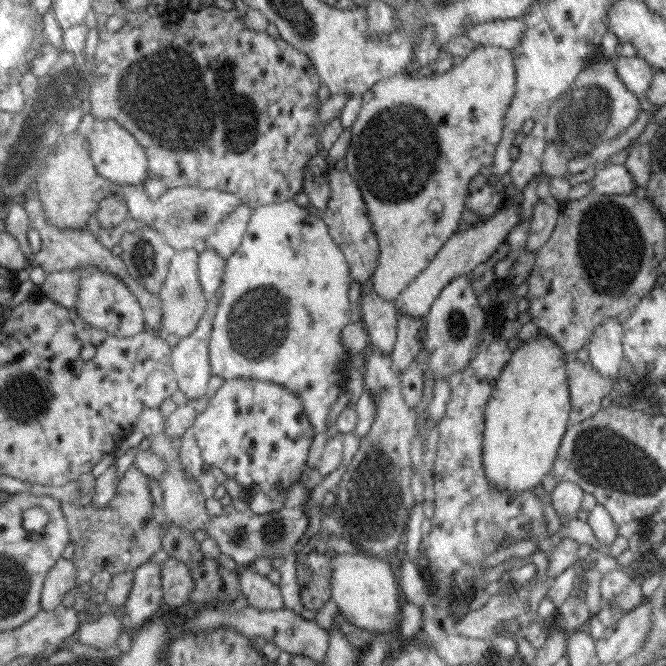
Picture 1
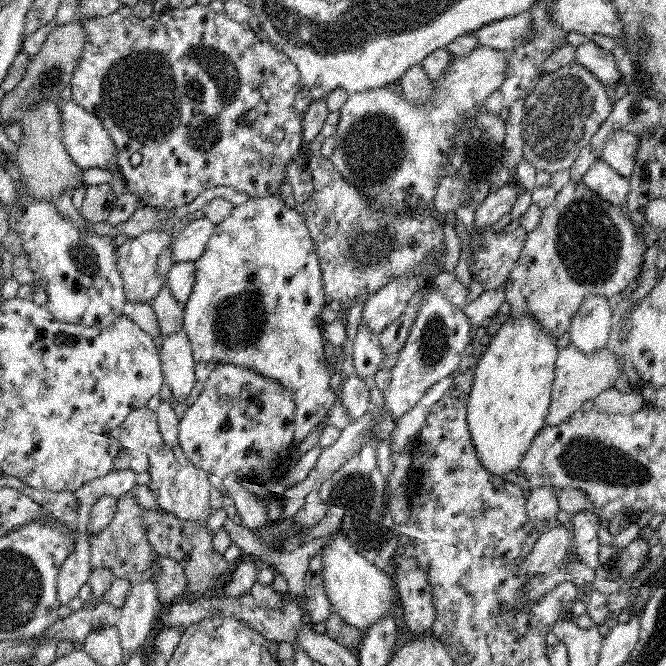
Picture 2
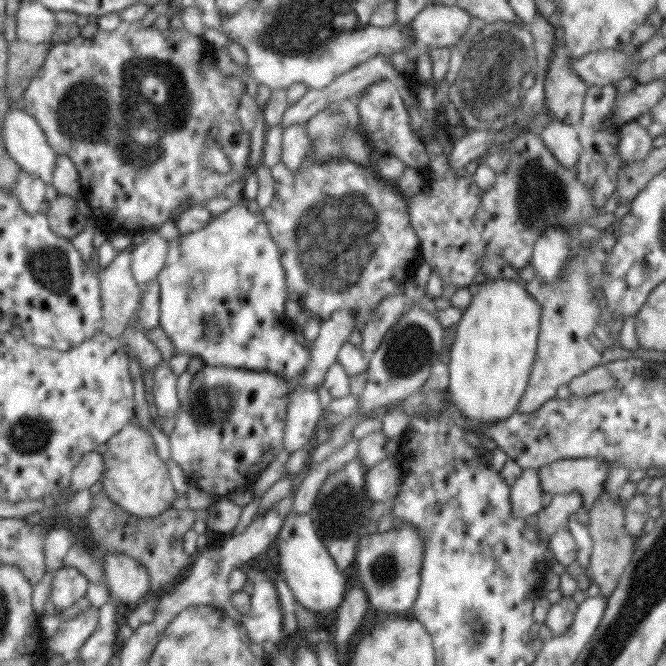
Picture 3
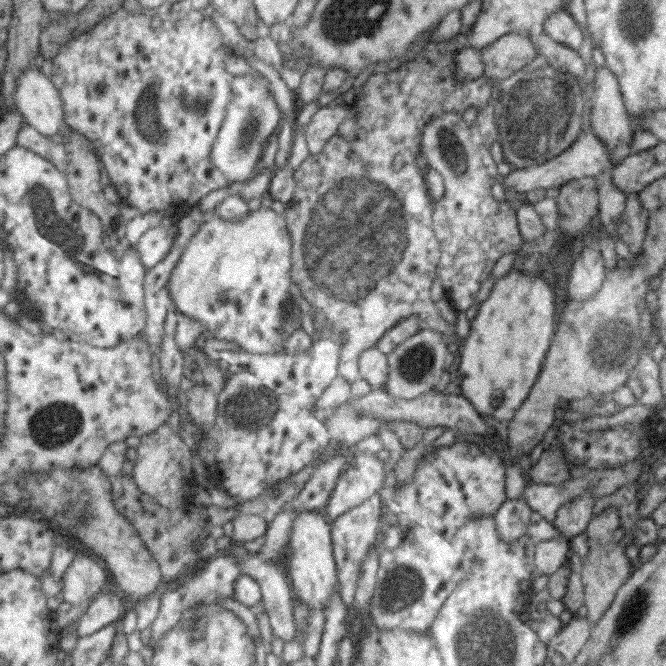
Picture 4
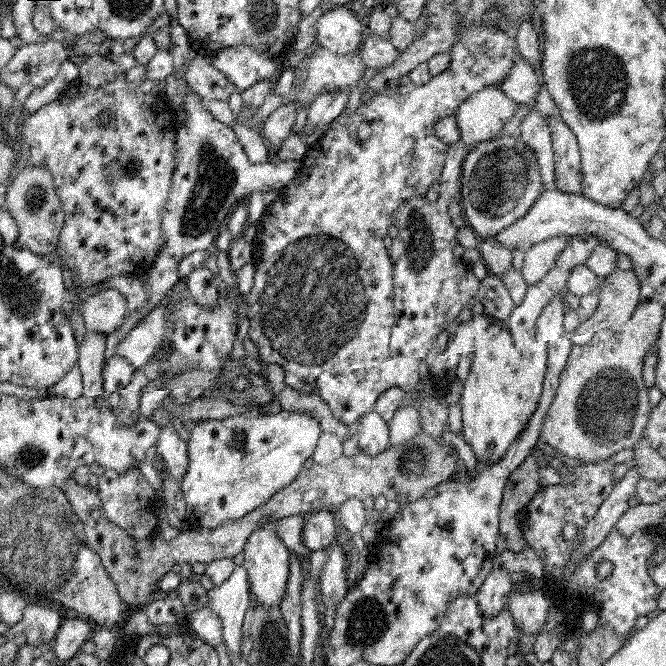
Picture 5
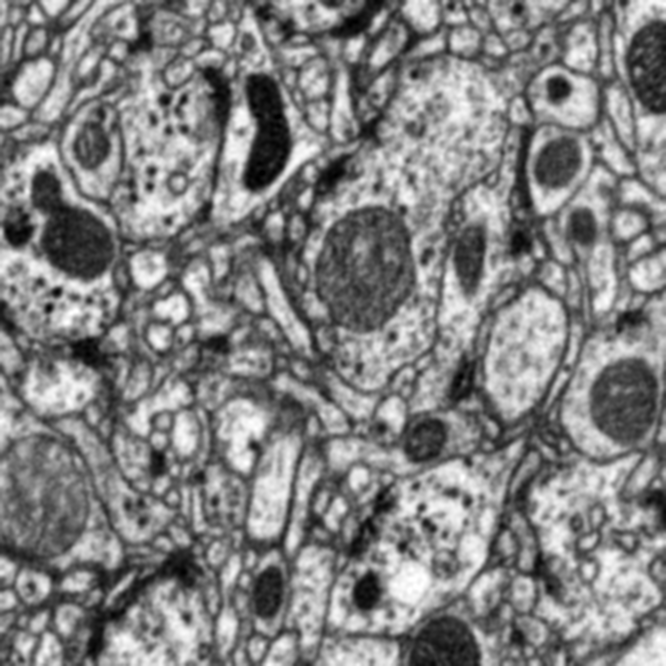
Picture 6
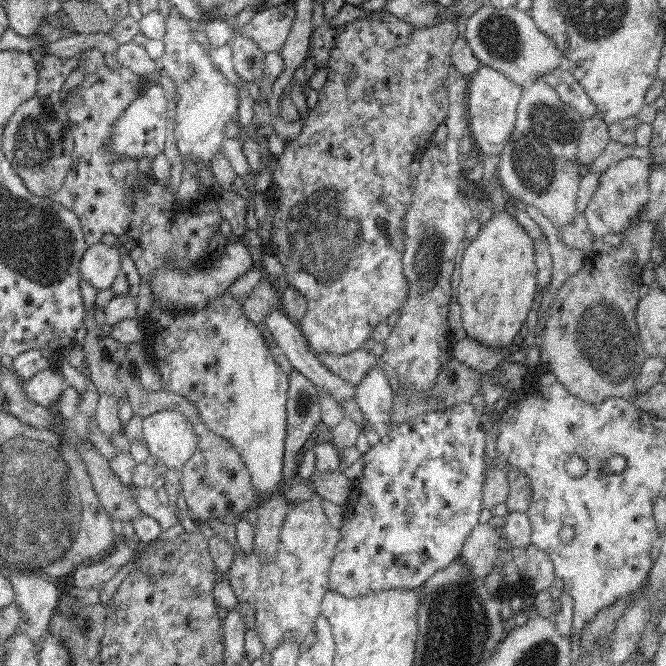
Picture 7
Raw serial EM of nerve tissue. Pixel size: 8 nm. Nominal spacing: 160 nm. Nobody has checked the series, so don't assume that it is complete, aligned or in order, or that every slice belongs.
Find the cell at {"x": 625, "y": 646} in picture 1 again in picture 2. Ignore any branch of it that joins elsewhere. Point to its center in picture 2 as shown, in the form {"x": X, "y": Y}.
{"x": 620, "y": 642}

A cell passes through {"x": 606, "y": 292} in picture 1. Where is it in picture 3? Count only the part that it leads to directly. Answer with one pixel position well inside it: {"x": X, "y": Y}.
{"x": 536, "y": 192}

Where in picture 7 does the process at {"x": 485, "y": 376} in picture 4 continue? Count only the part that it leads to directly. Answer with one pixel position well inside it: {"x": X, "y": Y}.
{"x": 498, "y": 277}

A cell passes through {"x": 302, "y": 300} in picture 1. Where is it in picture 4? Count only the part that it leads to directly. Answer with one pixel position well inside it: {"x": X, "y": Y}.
{"x": 234, "y": 275}

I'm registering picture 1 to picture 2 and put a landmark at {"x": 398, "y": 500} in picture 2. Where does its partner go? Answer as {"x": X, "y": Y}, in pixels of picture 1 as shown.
{"x": 411, "y": 503}

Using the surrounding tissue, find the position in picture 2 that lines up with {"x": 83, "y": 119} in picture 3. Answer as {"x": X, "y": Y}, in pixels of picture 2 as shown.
{"x": 120, "y": 102}

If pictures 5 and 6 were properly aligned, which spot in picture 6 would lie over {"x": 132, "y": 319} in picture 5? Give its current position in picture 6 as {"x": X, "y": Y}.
{"x": 190, "y": 276}

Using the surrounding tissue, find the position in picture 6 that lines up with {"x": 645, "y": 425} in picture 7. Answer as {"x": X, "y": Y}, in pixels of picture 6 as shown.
{"x": 651, "y": 499}

